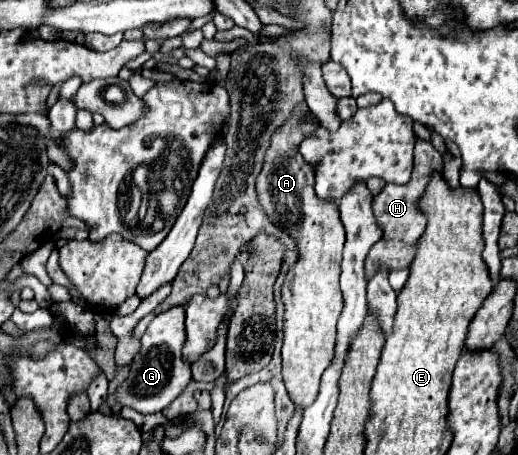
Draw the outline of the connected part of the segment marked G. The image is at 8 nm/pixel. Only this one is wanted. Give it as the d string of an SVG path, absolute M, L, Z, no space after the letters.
M182 307L168 309L150 321L146 333L142 335L142 351L134 357L126 383L122 383L118 389L118 401L122 405L128 405L140 413L156 413L170 405L184 391L184 387L192 381L190 365L182 363L184 335Z

